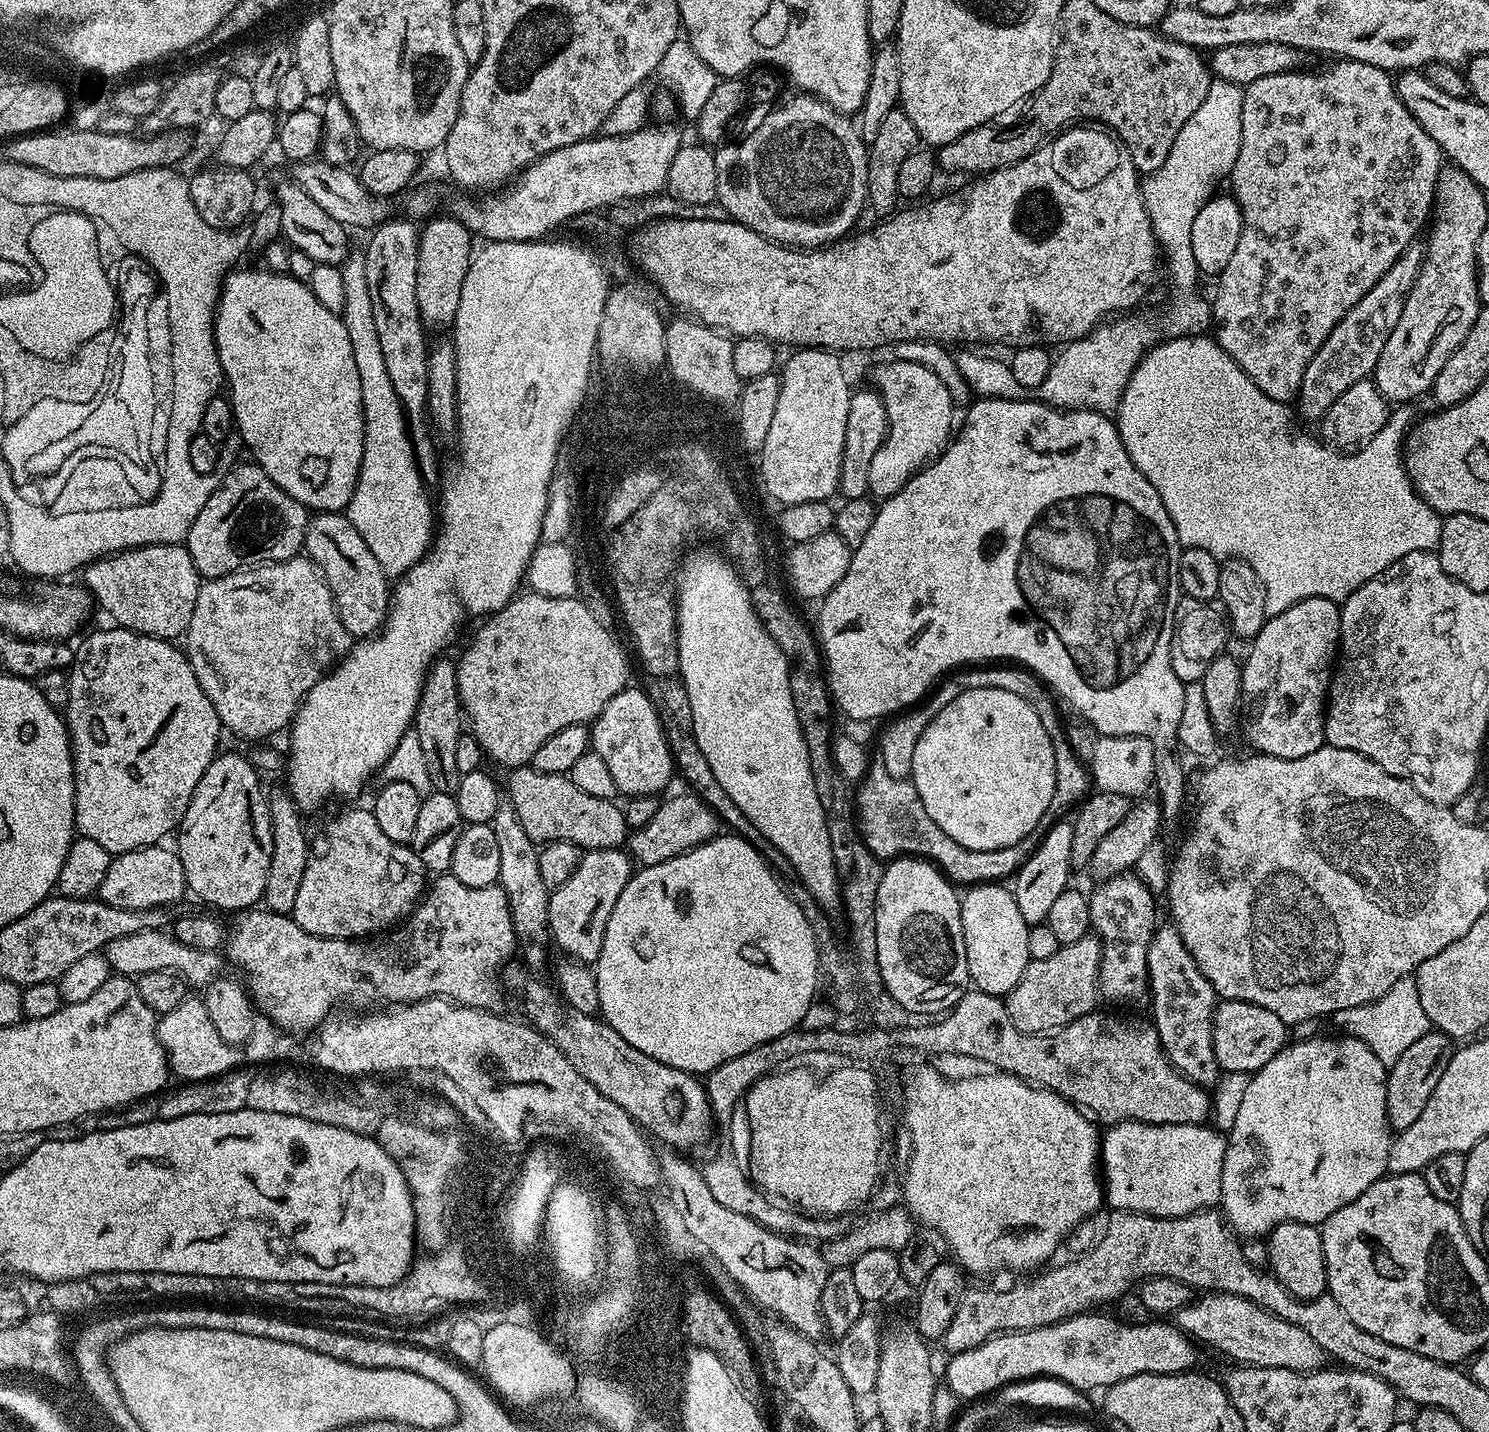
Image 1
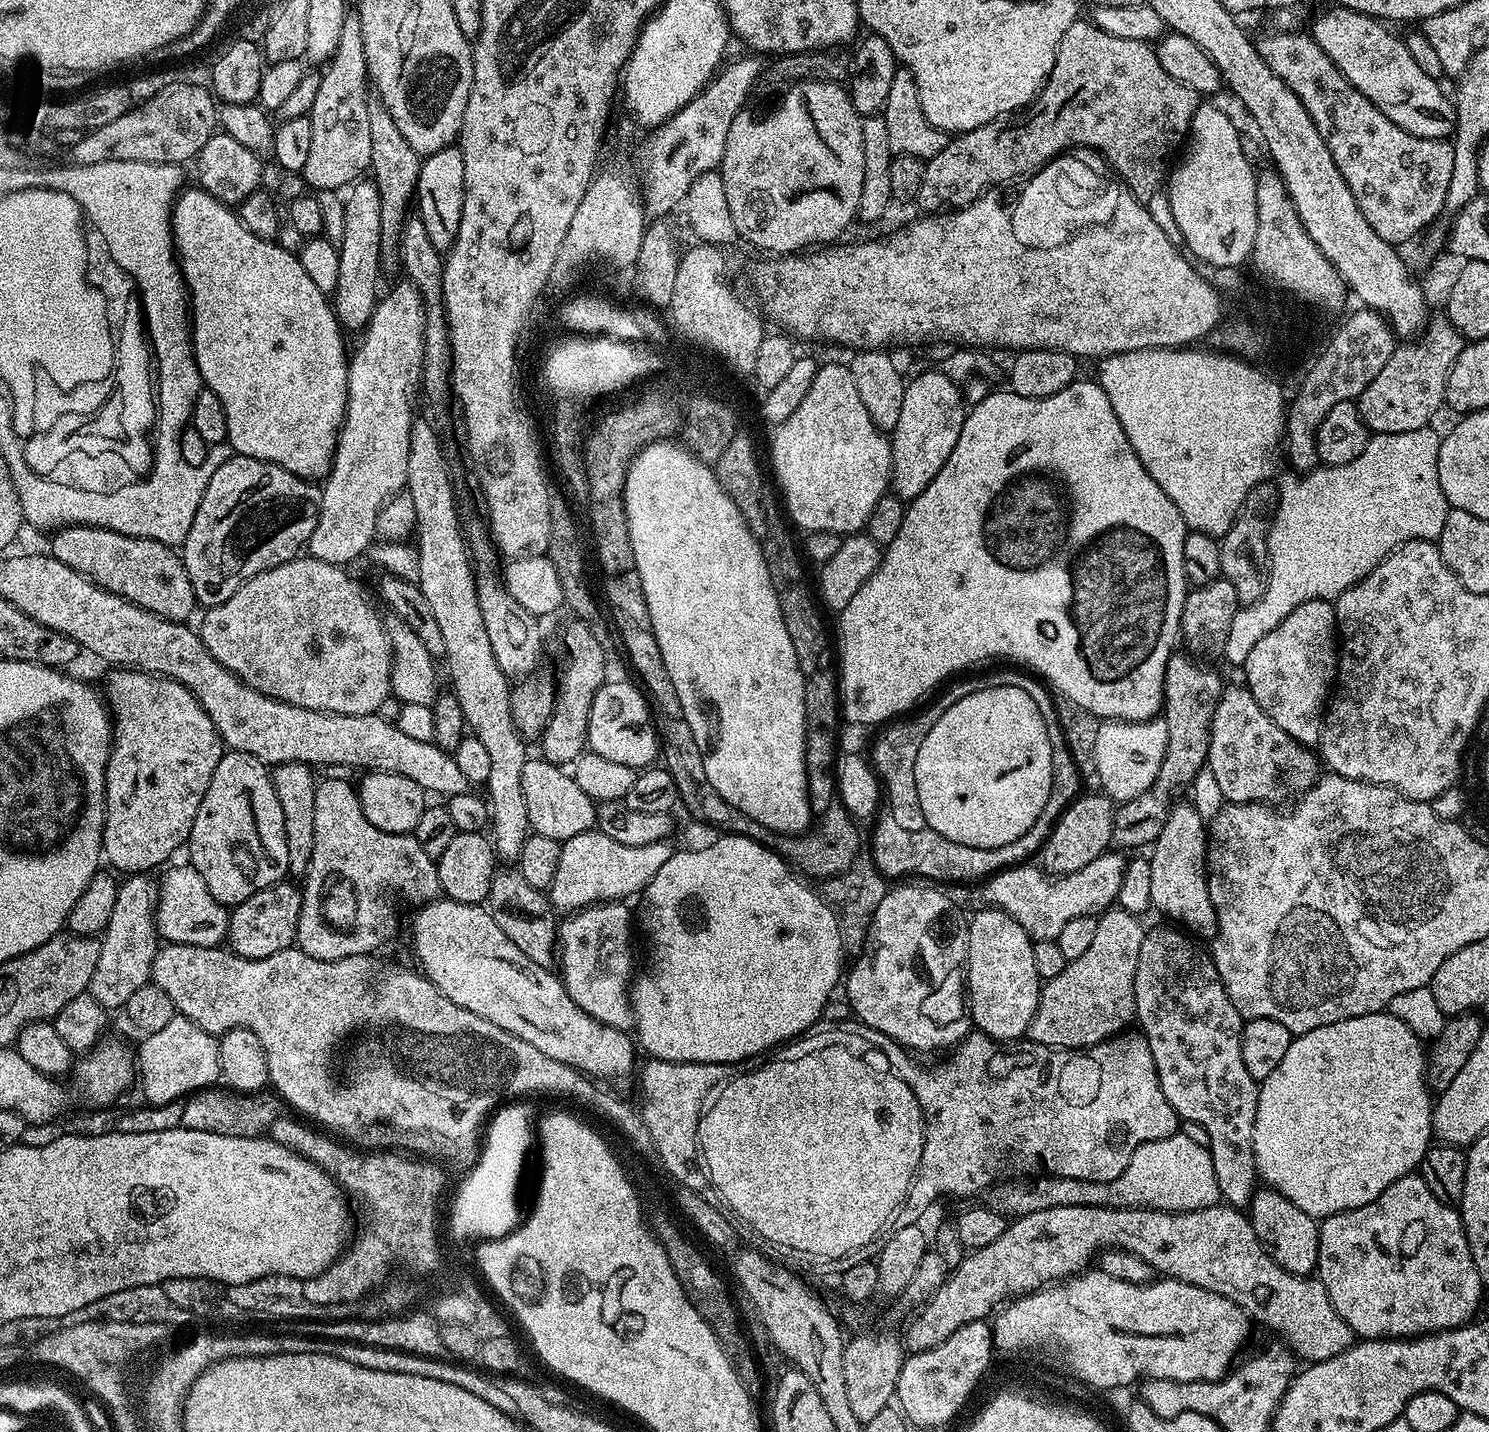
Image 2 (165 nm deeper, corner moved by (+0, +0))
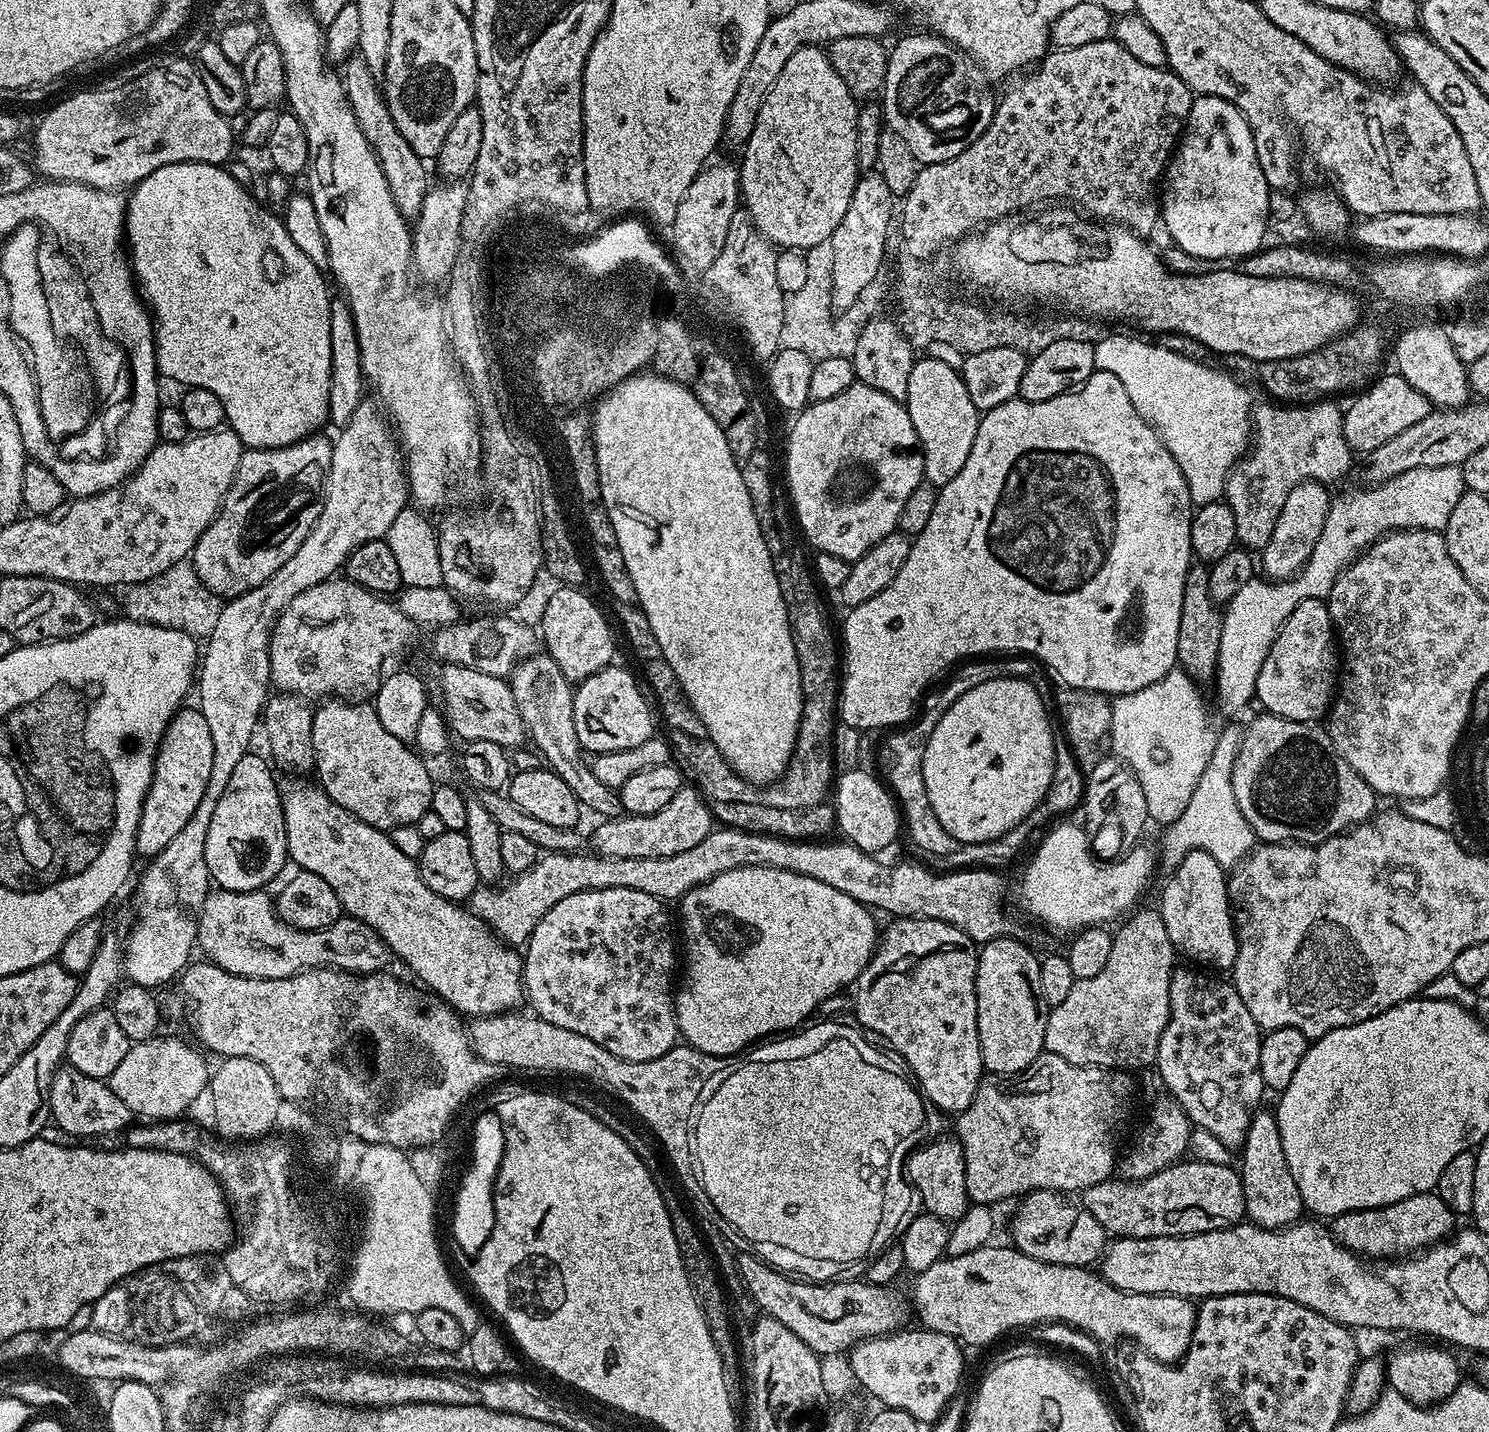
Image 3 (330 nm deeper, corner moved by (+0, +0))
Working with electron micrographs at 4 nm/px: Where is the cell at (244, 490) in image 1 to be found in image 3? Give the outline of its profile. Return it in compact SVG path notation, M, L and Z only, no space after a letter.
M310 434L305 440L285 448L250 448L238 462L236 477L224 496L220 512L192 547L190 561L198 578L217 598L241 596L270 578L306 542L324 505L324 482L330 474L332 440L324 434Z

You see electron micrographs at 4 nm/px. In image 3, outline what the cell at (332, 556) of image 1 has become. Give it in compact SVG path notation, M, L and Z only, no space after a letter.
M457 664L447 665L444 672L444 708L443 715L446 717L449 729L461 736L461 741L467 742L498 742L498 746L515 750L520 743L525 743L526 733L522 714L518 714L518 702L514 702L511 683L503 676L491 676L482 674L473 668L463 668Z

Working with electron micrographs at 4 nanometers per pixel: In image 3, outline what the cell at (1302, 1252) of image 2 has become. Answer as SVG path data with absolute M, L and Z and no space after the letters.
M1257 1110L1250 1122L1250 1130L1246 1130L1243 1148L1239 1149L1238 1163L1241 1184L1244 1187L1245 1213L1251 1223L1259 1228L1289 1228L1305 1215L1306 1209L1302 1202L1302 1194L1298 1190L1298 1182L1294 1182L1294 1174L1290 1174L1290 1166L1286 1166L1286 1154L1282 1154L1282 1138L1278 1134L1278 1122L1275 1111Z

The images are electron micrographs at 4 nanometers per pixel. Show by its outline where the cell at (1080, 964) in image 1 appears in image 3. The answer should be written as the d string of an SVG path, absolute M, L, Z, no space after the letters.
M1155 907L1143 908L1129 915L1117 927L1120 929L1115 929L1110 960L1106 966L1094 978L1076 980L1074 986L1070 986L1070 994L1066 999L1050 1009L1044 1039L1045 1052L1058 1054L1058 1058L1066 1058L1066 1062L1083 1068L1133 1070L1151 1069L1155 1065L1158 1042L1170 1018L1170 978L1177 963L1175 960L1178 952L1166 934L1166 925L1160 911Z

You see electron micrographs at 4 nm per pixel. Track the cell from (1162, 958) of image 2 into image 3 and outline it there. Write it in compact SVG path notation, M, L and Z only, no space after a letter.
M1177 967L1170 978L1170 1018L1156 1051L1155 1071L1160 1071L1160 1080L1165 1084L1167 1095L1182 1106L1193 1125L1202 1130L1210 1130L1222 1146L1229 1150L1239 1150L1244 1146L1246 1130L1261 1107L1260 1099L1266 1095L1262 1082L1262 1070L1258 1066L1260 1037L1262 1030L1250 1018L1246 1002L1238 998L1238 990L1227 979L1215 980L1200 972Z

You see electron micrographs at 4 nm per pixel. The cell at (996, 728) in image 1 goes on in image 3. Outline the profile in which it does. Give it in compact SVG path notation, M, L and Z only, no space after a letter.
M999 676L996 680L982 682L982 686L974 686L974 690L966 690L966 694L962 694L962 698L958 698L958 702L954 702L954 706L950 706L946 714L942 714L942 722L934 726L934 734L930 734L930 742L926 742L926 754L921 760L922 774L920 776L925 779L927 797L938 820L960 844L990 842L1006 834L1011 828L1018 826L1018 822L1022 822L1022 818L1026 818L1026 814L1030 814L1030 810L1034 810L1038 802L1042 802L1054 778L1054 758L1058 736L1057 733L1052 733L1052 724L1054 728L1049 705L1038 694L1038 690L1034 690L1030 681L1018 680L1015 676Z

